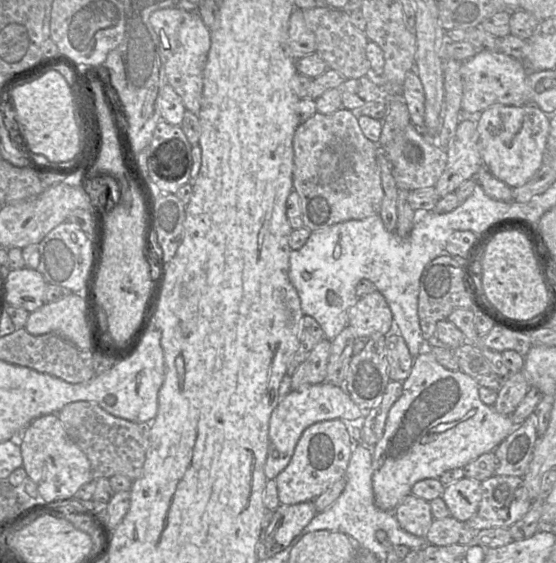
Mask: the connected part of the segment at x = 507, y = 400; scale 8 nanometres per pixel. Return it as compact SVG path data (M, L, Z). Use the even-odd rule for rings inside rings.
M524 371L510 373L503 379L503 385L498 392L494 409L505 415L512 415L530 388L530 382Z

